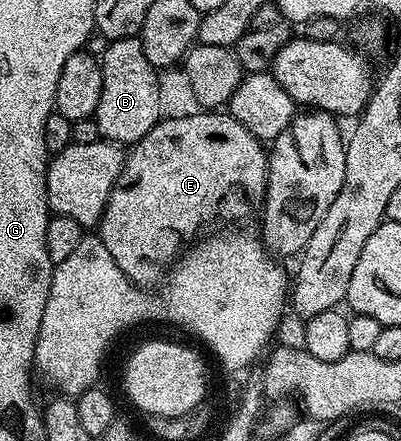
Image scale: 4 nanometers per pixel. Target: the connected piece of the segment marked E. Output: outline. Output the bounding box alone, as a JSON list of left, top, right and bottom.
[98,109,268,289]

